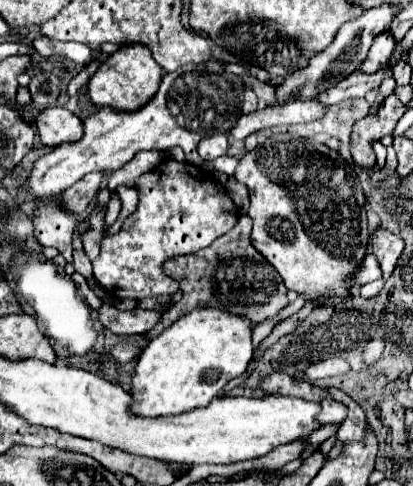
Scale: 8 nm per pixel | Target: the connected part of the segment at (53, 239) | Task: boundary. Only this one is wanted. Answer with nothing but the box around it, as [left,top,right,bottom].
[34,198,76,262]

